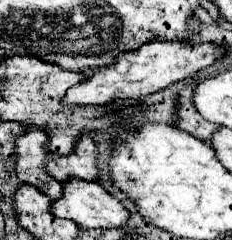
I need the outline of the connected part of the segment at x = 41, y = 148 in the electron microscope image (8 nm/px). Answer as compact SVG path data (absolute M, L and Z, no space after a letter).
M30 129L26 135L18 137L16 171L18 171L18 179L38 187L42 193L50 195L52 199L58 199L62 195L62 183L56 181L46 171L46 163L50 161L46 139L48 135L42 129Z

